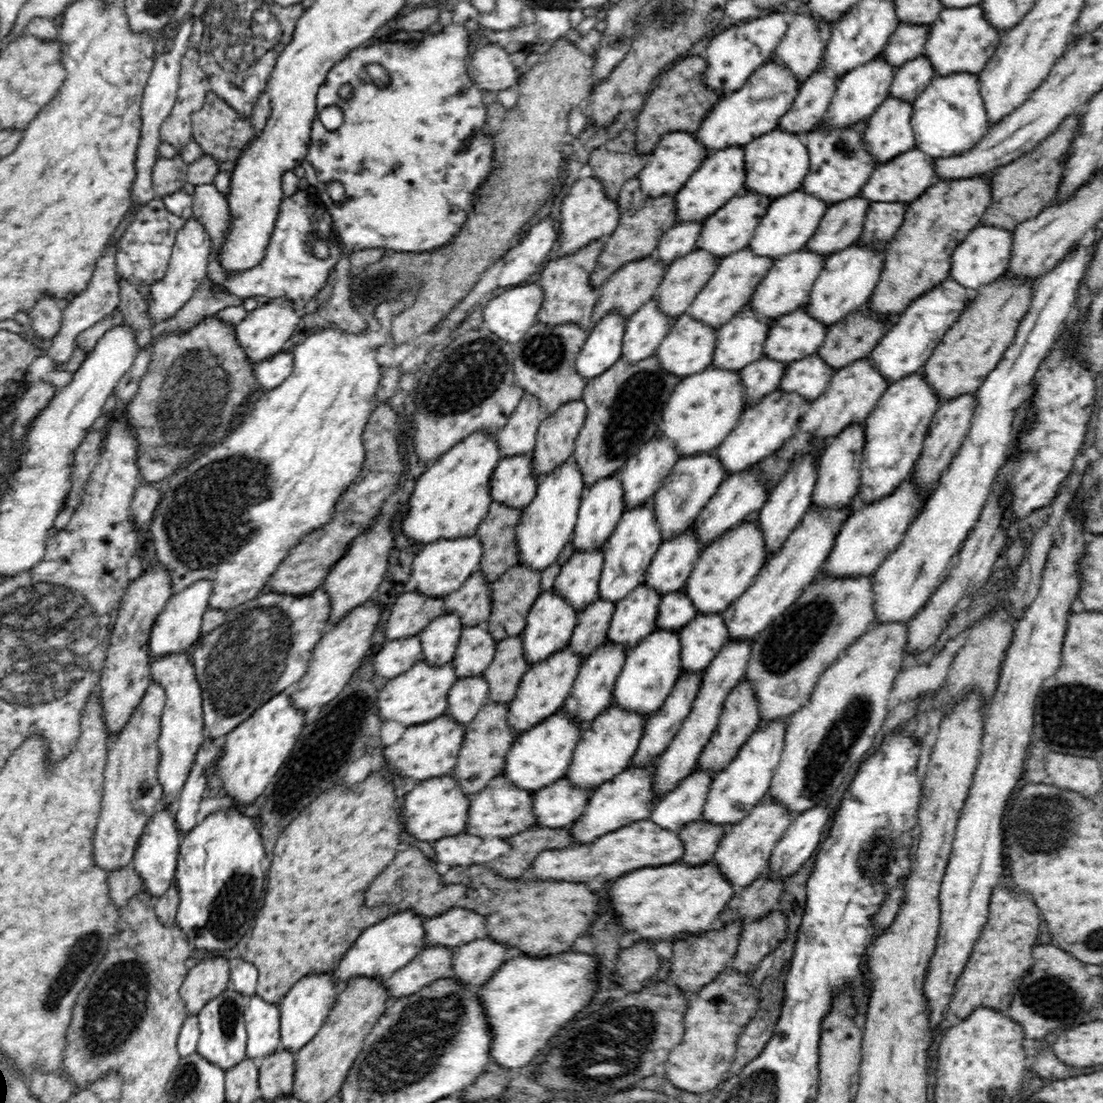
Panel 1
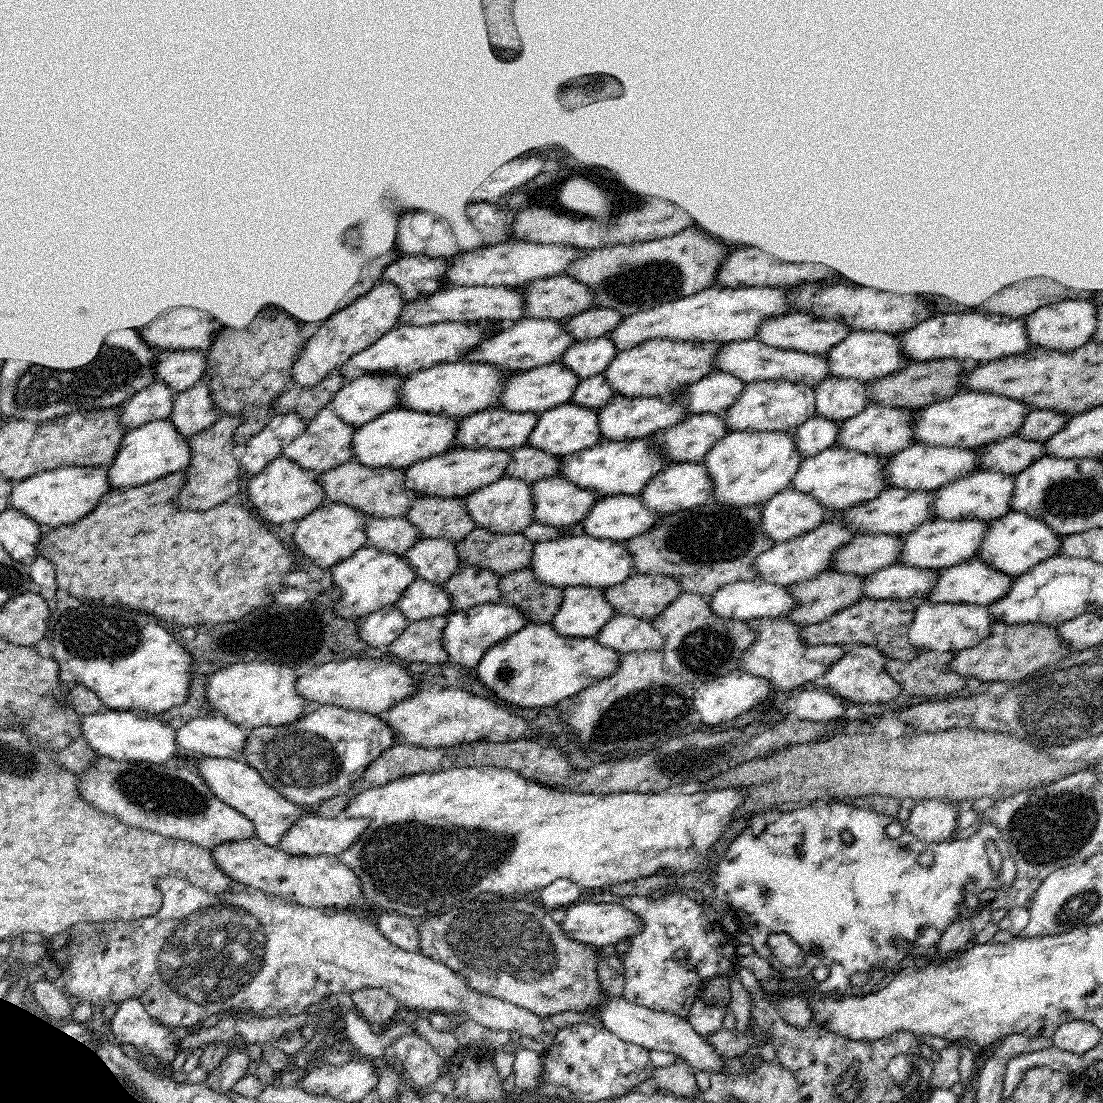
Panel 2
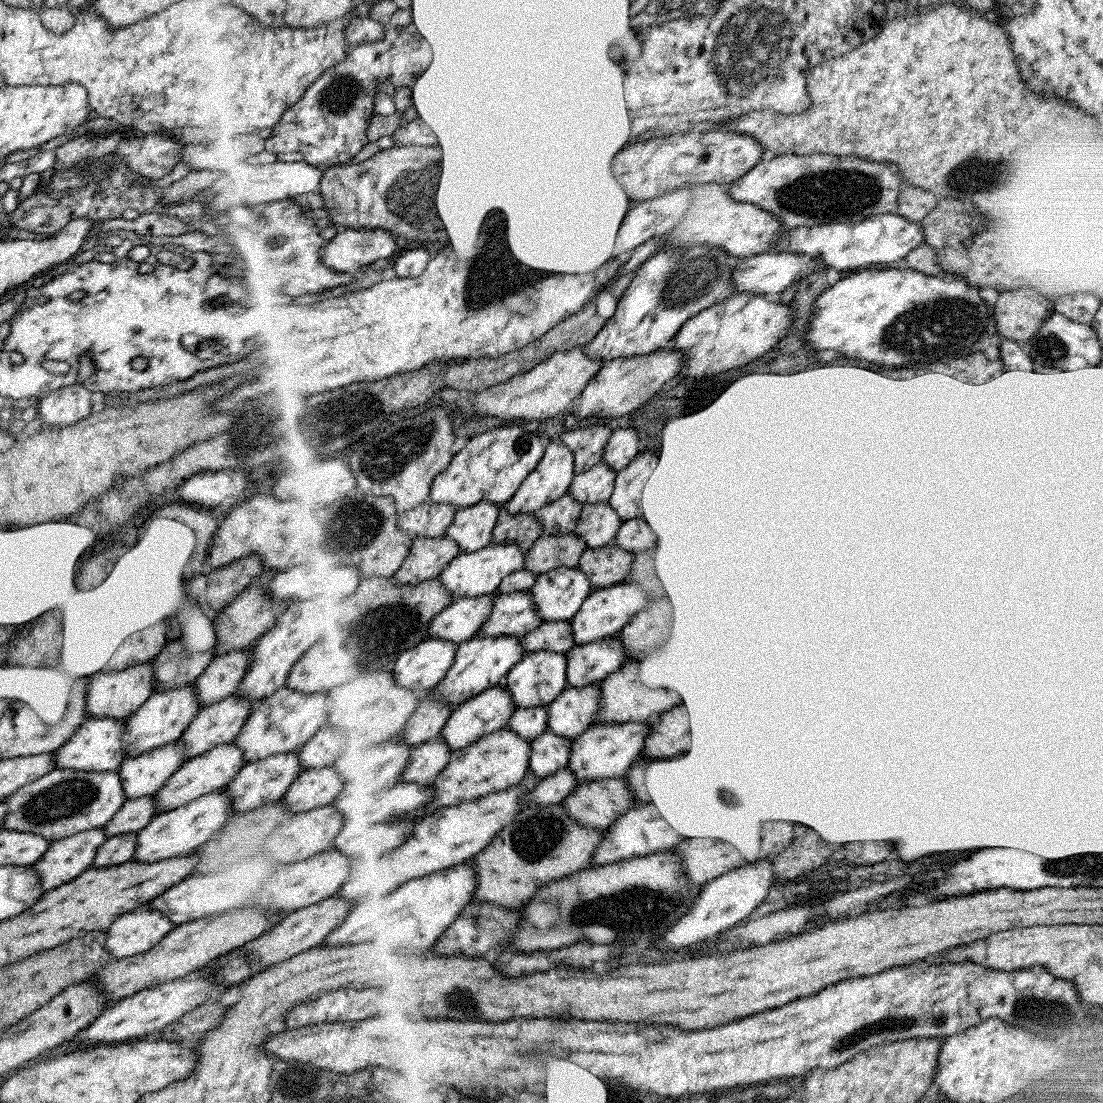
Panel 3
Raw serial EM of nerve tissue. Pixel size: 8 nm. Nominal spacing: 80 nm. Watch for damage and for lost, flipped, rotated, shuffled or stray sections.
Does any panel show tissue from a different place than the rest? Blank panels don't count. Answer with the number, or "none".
none

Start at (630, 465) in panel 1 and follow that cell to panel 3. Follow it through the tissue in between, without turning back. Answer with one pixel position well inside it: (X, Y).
(420, 669)

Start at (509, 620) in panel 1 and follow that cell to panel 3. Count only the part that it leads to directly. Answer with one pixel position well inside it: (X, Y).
(548, 553)

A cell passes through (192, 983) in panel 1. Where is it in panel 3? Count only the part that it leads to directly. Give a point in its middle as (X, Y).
(1020, 313)

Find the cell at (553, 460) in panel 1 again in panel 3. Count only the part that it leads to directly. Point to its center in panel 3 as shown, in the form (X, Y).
(427, 558)

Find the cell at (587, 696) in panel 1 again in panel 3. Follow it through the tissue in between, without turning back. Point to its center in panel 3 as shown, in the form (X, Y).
(590, 663)

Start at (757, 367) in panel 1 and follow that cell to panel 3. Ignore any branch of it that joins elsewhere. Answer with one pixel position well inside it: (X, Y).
(322, 751)

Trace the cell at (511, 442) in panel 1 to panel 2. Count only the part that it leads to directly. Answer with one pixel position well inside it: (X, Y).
(622, 633)

